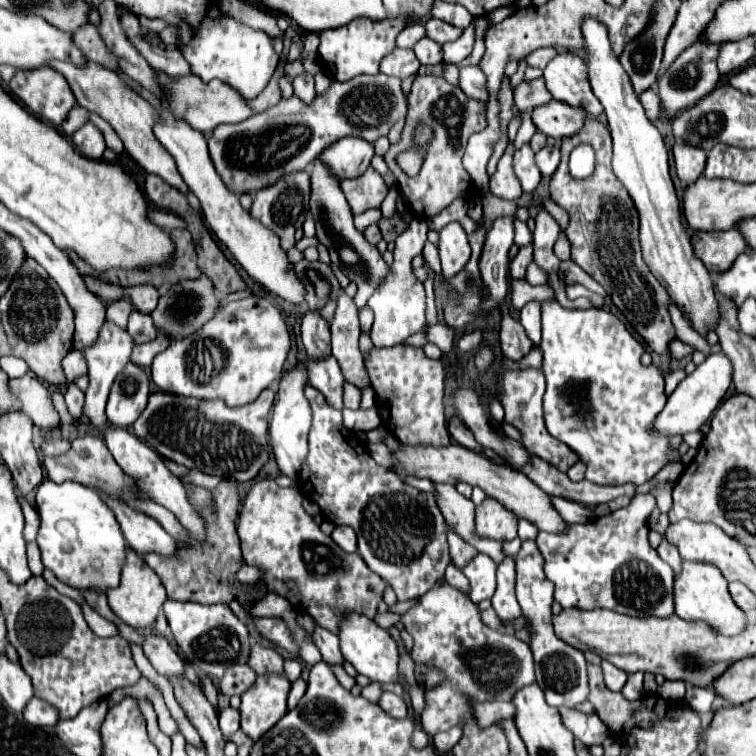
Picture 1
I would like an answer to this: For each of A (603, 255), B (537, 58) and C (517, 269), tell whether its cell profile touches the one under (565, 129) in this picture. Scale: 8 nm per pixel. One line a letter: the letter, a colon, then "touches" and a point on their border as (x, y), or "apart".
A: touches (578, 132)
B: apart
C: apart

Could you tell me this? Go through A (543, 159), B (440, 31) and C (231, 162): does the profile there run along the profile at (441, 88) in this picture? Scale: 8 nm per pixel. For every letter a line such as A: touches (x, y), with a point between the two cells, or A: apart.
A: apart
B: apart
C: touches (406, 106)

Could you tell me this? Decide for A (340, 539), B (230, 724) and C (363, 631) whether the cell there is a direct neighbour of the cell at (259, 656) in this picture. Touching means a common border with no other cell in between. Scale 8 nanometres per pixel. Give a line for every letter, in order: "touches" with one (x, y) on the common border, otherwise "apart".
A: apart
B: apart
C: apart

